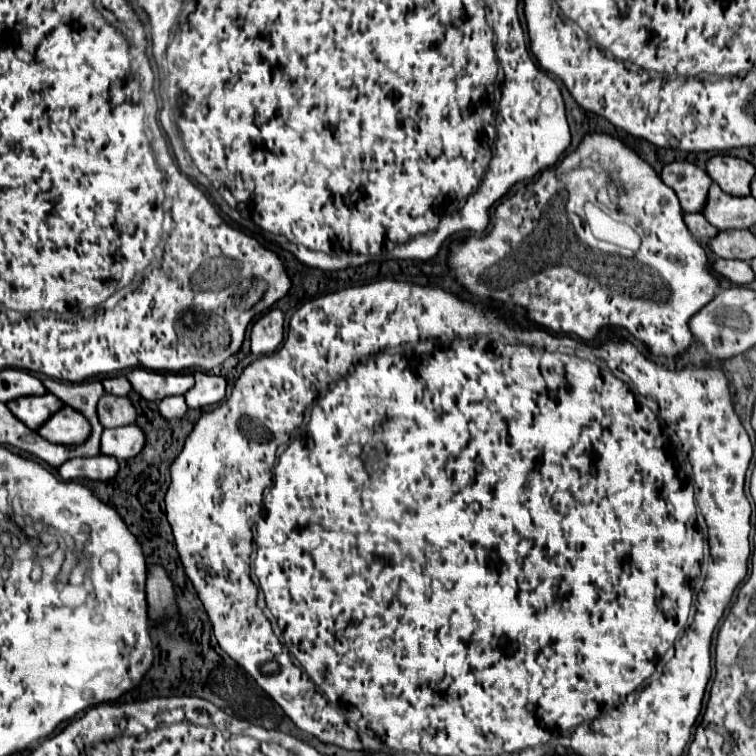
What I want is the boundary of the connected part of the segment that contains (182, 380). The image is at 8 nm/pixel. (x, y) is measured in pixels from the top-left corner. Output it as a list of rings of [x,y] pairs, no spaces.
[[[134,369],[126,373],[132,389],[146,401],[158,401],[170,395],[184,395],[192,385],[190,373],[156,373],[146,369]]]

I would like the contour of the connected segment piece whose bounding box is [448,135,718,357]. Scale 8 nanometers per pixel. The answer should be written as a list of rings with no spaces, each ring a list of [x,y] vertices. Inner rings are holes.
[[[588,135],[572,155],[518,189],[514,197],[504,199],[494,211],[494,227],[486,237],[452,243],[448,265],[456,273],[456,279],[474,295],[504,305],[518,305],[542,329],[558,335],[576,335],[584,341],[590,341],[602,329],[622,329],[640,339],[654,357],[670,357],[696,343],[688,329],[688,319],[718,293],[718,277],[710,271],[704,247],[686,231],[682,213],[674,191],[632,149],[610,135]],[[588,169],[604,179],[596,183],[594,175],[588,175]],[[604,183],[608,187],[616,185],[618,211],[636,221],[634,231],[642,239],[638,253],[598,241],[588,223],[584,223],[584,205],[596,201],[592,195]]]

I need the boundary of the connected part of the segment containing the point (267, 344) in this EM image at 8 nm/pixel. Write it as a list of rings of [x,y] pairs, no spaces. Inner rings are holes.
[[[278,308],[264,313],[250,331],[251,352],[254,355],[274,353],[284,339],[284,315]]]

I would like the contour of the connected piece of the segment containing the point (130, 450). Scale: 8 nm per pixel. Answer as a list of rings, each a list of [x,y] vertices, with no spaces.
[[[126,425],[118,427],[114,431],[104,429],[102,439],[100,439],[100,453],[108,457],[116,457],[118,461],[122,459],[132,459],[136,457],[144,447],[144,433],[138,429],[138,425]]]

